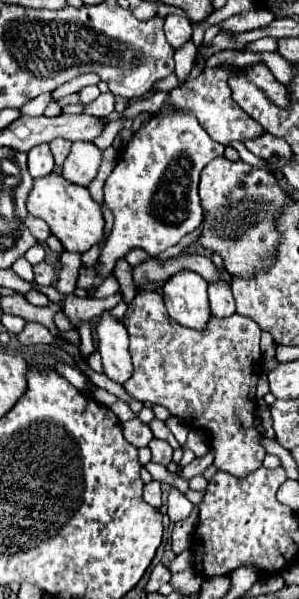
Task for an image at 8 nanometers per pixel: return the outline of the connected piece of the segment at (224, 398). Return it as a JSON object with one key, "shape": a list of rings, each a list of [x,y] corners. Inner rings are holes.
{"shape":[[[137,291],[135,299],[131,301],[123,323],[129,331],[129,351],[133,357],[133,375],[123,383],[123,389],[141,403],[159,403],[169,409],[171,415],[179,417],[183,423],[189,423],[193,429],[203,429],[211,439],[211,453],[213,465],[219,471],[231,473],[233,477],[247,477],[249,473],[257,471],[263,465],[263,457],[267,455],[263,445],[259,443],[261,433],[255,427],[257,417],[257,399],[255,387],[261,375],[263,355],[259,349],[261,327],[255,325],[253,319],[243,315],[229,315],[229,317],[211,317],[205,329],[189,329],[175,321],[165,311],[163,295],[157,291]]]}

